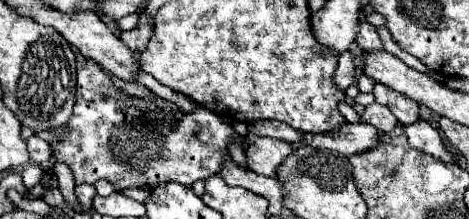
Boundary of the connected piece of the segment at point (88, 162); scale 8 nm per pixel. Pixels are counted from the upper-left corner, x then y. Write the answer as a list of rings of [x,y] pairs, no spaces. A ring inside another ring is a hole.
[[[76,55],[78,59],[78,85],[76,85],[76,105],[66,125],[54,127],[56,139],[50,141],[52,153],[58,163],[66,163],[74,175],[74,183],[90,183],[94,185],[98,179],[106,179],[114,185],[116,191],[122,189],[152,189],[160,183],[176,181],[182,185],[192,185],[198,179],[208,179],[210,175],[218,173],[224,167],[224,159],[230,155],[230,145],[240,141],[242,149],[248,149],[248,139],[240,137],[230,123],[220,121],[220,117],[212,111],[206,111],[204,107],[198,107],[194,113],[186,115],[184,121],[164,121],[164,119],[152,119],[142,121],[138,117],[130,115],[130,109],[134,107],[134,97],[130,97],[126,91],[118,89],[110,75],[98,67],[98,63],[90,63],[90,59]]]

